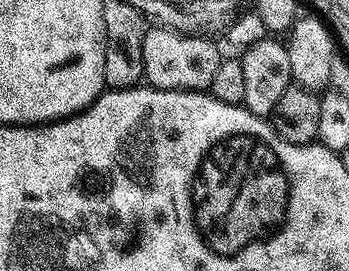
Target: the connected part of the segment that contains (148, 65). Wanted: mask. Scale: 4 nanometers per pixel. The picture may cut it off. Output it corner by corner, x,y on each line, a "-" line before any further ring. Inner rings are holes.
161,24
161,26
156,26
153,28
145,29
144,39
142,40
142,60
144,61
144,78
146,79
147,85
157,89
157,90
195,90
197,92
204,92
211,87
212,81
214,80
214,72
218,72
218,64
222,61
222,53
211,42
208,38
200,38
204,36
197,36
192,32
181,32
176,28
169,28
167,25

